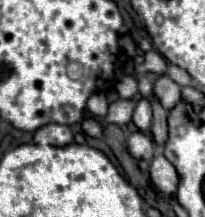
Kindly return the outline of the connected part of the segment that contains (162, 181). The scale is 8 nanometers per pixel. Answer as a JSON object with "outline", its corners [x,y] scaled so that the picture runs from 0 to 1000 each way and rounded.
{"outline":[[[766,714],[766,724],[737,742],[727,806],[737,806],[737,843],[746,843],[785,889],[844,899],[844,889],[863,880],[863,843],[873,843],[863,788],[854,788],[854,770],[844,770],[795,714]]]}

